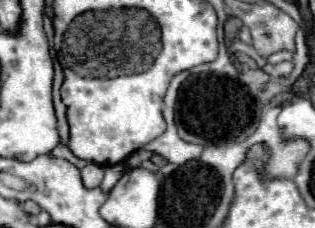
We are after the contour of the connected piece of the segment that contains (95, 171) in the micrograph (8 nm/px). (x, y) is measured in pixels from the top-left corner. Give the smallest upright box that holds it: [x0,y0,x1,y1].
[81,162,105,188]

